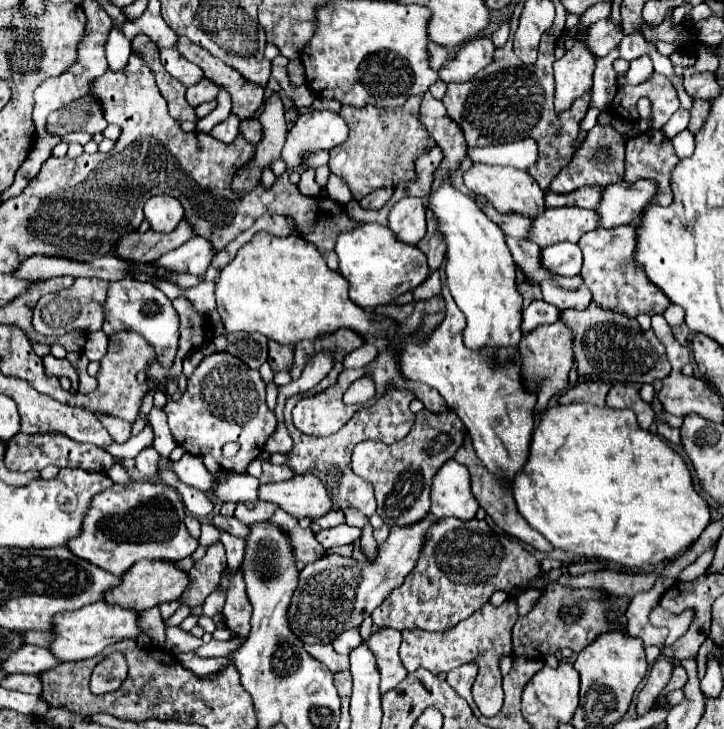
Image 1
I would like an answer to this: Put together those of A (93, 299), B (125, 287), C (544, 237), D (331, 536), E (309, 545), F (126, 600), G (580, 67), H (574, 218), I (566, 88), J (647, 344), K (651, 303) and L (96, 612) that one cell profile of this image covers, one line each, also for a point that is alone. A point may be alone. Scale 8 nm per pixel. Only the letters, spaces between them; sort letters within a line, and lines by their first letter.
A
B
C H
D
E
F
G I
J
K
L

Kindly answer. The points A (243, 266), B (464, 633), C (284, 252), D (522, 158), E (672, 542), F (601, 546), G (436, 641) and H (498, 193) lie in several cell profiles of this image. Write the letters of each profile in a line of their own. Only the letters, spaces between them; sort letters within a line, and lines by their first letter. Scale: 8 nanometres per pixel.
A C
B G
D
E F
H

